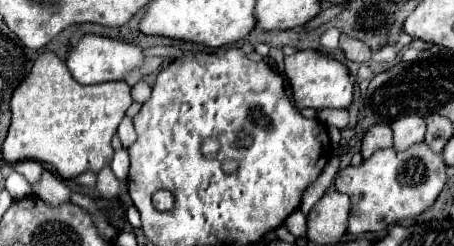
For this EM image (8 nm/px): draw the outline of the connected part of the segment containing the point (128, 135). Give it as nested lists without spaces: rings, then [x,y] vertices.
[[[124,117],[120,127],[118,127],[118,137],[122,141],[124,147],[130,147],[134,141],[136,141],[136,133],[134,133],[134,123],[132,123],[132,117]]]

